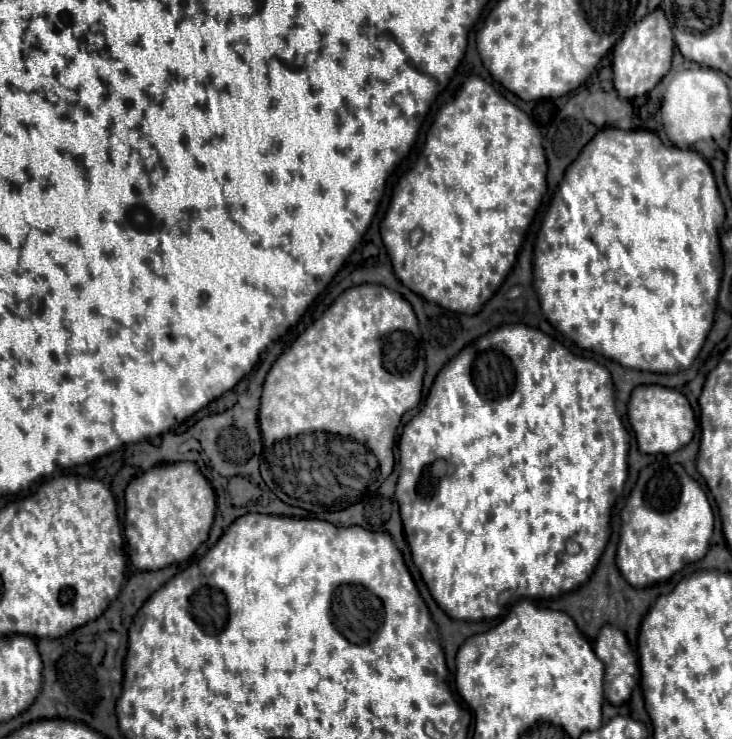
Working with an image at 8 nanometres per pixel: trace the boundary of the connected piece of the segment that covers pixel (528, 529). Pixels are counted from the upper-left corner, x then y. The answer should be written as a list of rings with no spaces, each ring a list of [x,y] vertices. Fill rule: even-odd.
[[[525,324],[499,326],[451,358],[437,374],[421,412],[403,428],[403,434],[399,438],[401,472],[395,490],[413,564],[421,572],[421,578],[425,580],[431,596],[441,606],[441,610],[453,620],[487,620],[499,616],[499,596],[507,590],[521,598],[547,600],[571,592],[587,582],[609,540],[611,508],[627,480],[627,450],[629,434],[615,410],[615,392],[609,370],[593,360],[577,358],[569,348],[545,332],[529,328]],[[569,542],[575,542],[579,548],[575,552],[569,552]]]

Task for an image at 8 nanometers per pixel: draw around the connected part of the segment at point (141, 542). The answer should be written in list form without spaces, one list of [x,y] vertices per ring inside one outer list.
[[[193,462],[163,464],[131,480],[125,490],[125,538],[137,570],[161,570],[189,560],[209,536],[215,518],[215,494]]]

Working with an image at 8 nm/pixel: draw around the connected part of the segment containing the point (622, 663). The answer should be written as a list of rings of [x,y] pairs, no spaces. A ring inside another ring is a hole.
[[[603,626],[595,642],[595,654],[605,664],[605,698],[613,706],[625,704],[639,672],[625,634],[613,626]]]

